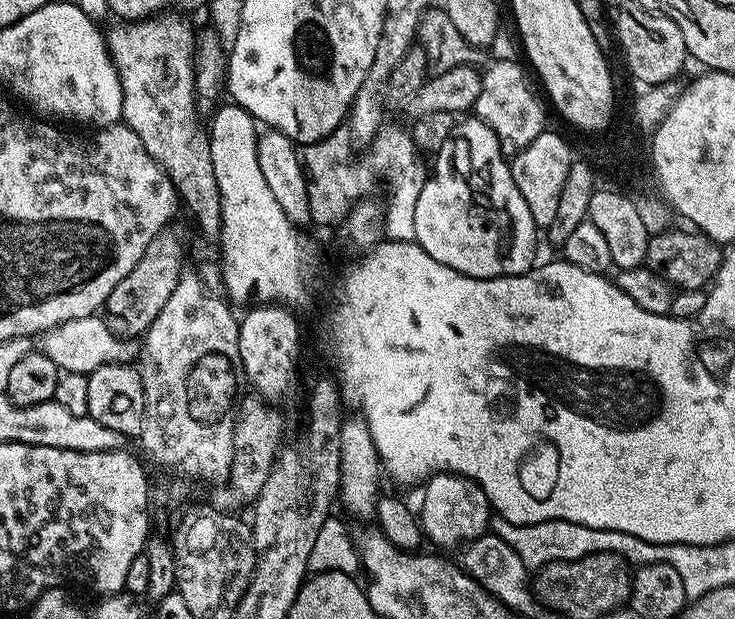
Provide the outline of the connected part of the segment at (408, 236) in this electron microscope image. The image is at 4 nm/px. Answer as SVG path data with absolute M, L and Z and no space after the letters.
M388 122L380 127L376 137L367 145L368 153L365 156L352 160L352 147L354 141L347 127L341 126L325 140L303 149L302 163L308 181L311 219L315 223L339 225L353 204L365 199L371 193L368 191L384 176L388 183L388 200L384 204L384 231L387 239L415 241L414 210L426 179L426 164L424 168L425 157L412 140L411 131Z

